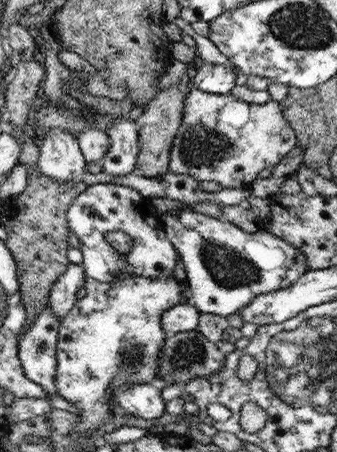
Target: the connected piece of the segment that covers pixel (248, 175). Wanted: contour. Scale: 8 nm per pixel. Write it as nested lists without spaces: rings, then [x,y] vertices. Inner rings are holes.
[[[191,89],[185,100],[185,115],[174,140],[170,172],[186,174],[198,181],[215,181],[223,188],[249,188],[257,174],[274,166],[298,144],[297,132],[290,125],[281,103],[243,102],[232,93],[209,94]]]

